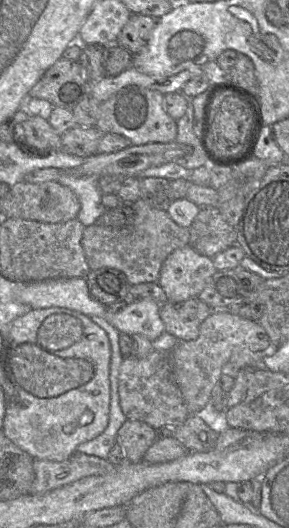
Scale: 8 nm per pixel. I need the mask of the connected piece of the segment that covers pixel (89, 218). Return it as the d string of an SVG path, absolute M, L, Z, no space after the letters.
M62 175L57 181L69 187L76 194L80 202L80 210L76 219L85 227L94 224L103 213L102 193L98 180L99 177Z

